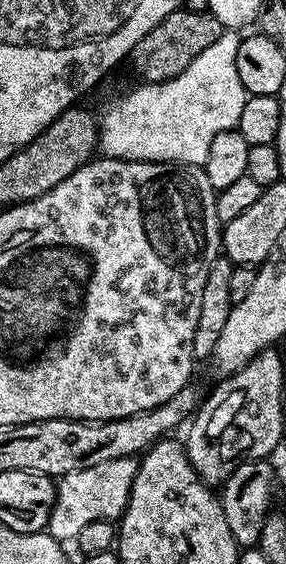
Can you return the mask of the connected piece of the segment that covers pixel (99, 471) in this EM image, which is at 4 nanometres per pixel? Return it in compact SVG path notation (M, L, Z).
M113 460L100 462L100 466L88 466L88 470L76 470L61 477L54 489L54 505L50 507L48 531L59 542L77 541L80 530L97 520L114 522L128 506L132 482L136 478L138 460Z

